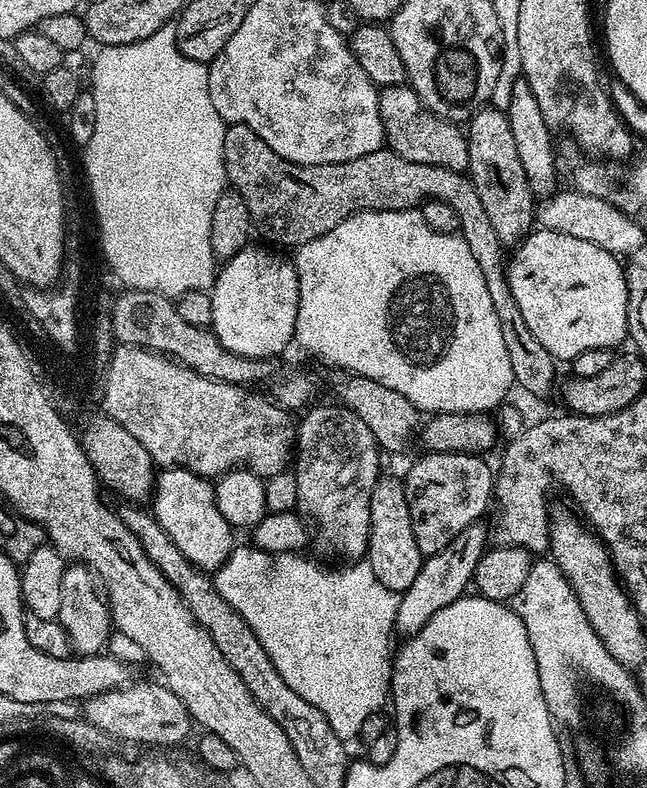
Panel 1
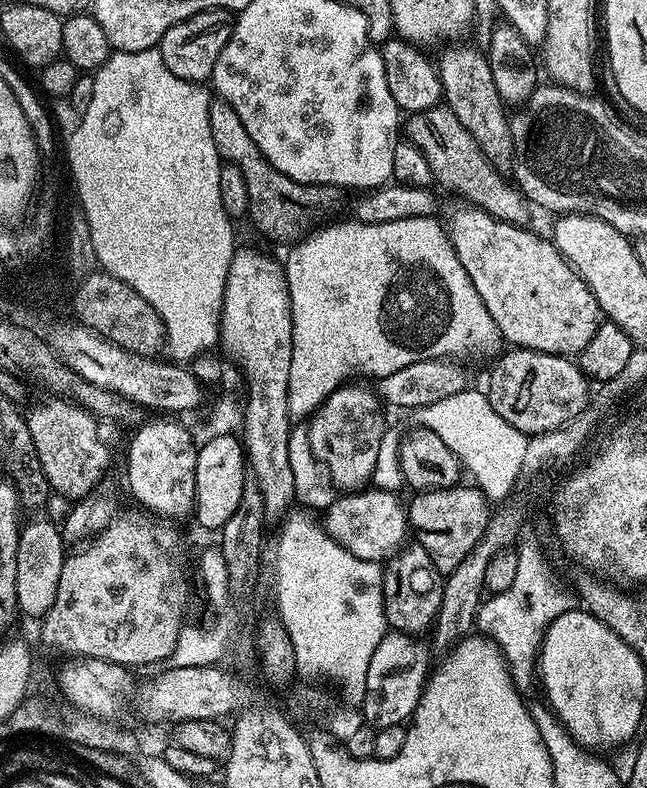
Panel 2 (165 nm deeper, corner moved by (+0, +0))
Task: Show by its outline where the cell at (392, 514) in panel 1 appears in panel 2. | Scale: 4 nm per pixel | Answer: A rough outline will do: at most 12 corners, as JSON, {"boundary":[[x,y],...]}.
{"boundary":[[418,543],[383,565],[384,617],[431,625],[445,577]]}

